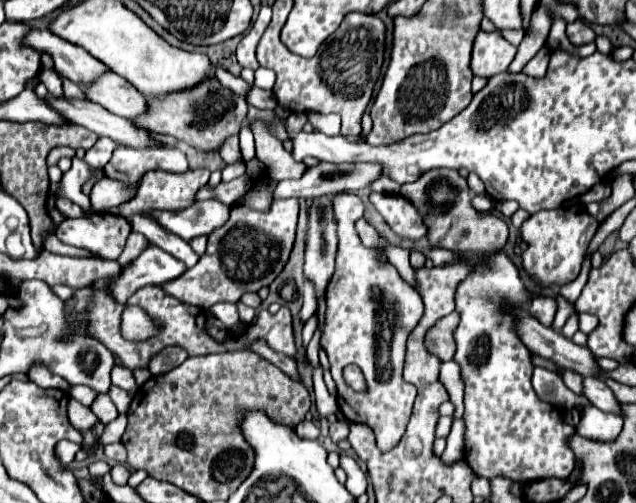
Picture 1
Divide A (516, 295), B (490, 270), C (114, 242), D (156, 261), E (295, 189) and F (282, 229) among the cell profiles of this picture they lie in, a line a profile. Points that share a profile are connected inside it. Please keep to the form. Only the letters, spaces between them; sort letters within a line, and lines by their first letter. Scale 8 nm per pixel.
A B
C
D
E
F

